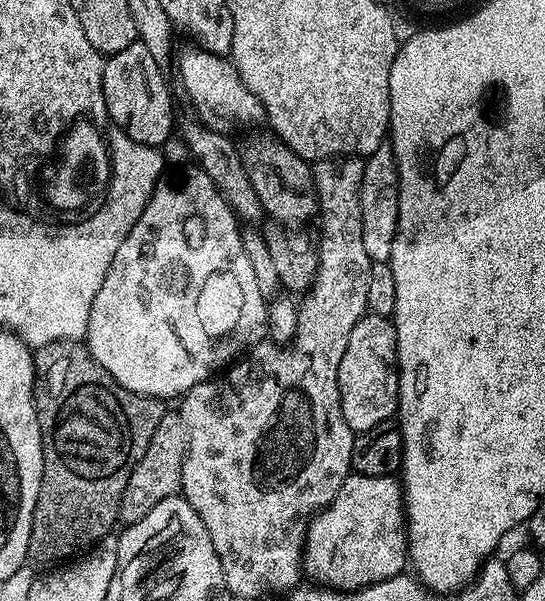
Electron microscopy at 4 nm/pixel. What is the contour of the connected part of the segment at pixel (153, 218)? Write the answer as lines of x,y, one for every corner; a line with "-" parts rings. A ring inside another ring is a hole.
185,167
180,170
185,170
185,172
180,172
177,176
172,177
169,175
157,184
146,210
142,210
142,218
138,218
138,222
134,222
134,230
130,230
130,234
126,234
126,242
122,242
122,246
118,246
118,250
114,254
114,262
110,262
110,270
102,282
102,290
98,290
98,294
94,298
94,306
90,306
86,337
90,354
122,387
143,396
183,397
184,393
189,392
194,386
198,386
203,380
211,380
213,376
229,367
237,358
243,357
245,353
255,348
265,339
268,331
268,304
259,293
253,267
250,266
250,261
243,249
238,216
232,206
224,200
222,192
216,188
214,182
199,167
191,167

